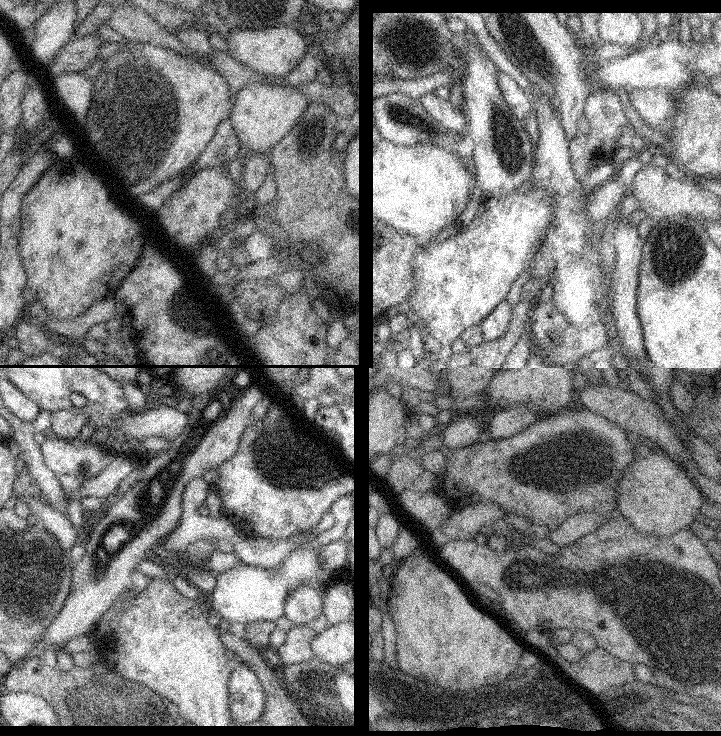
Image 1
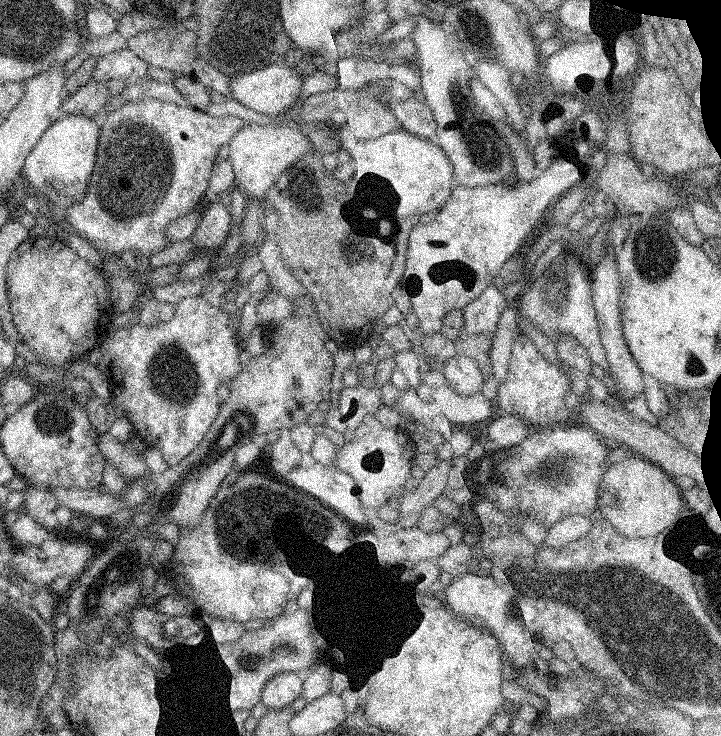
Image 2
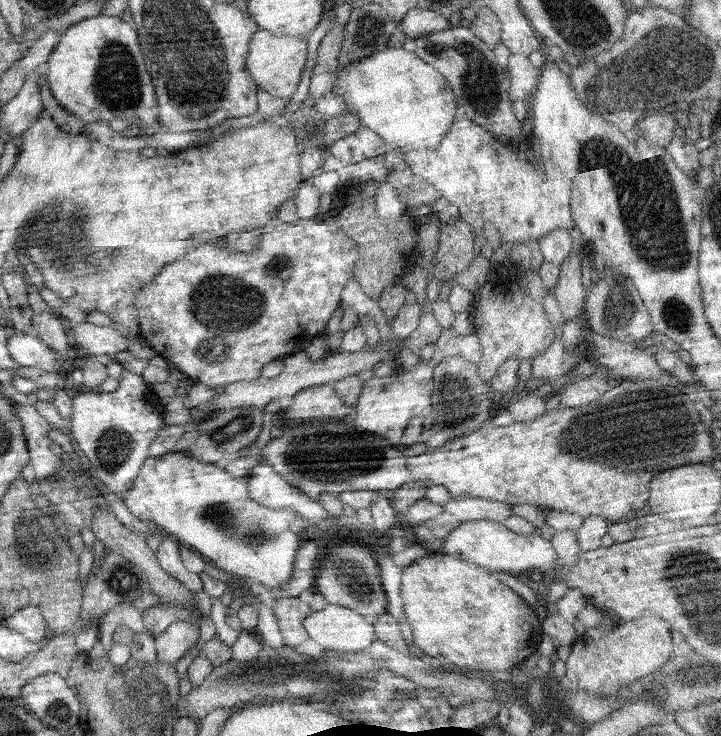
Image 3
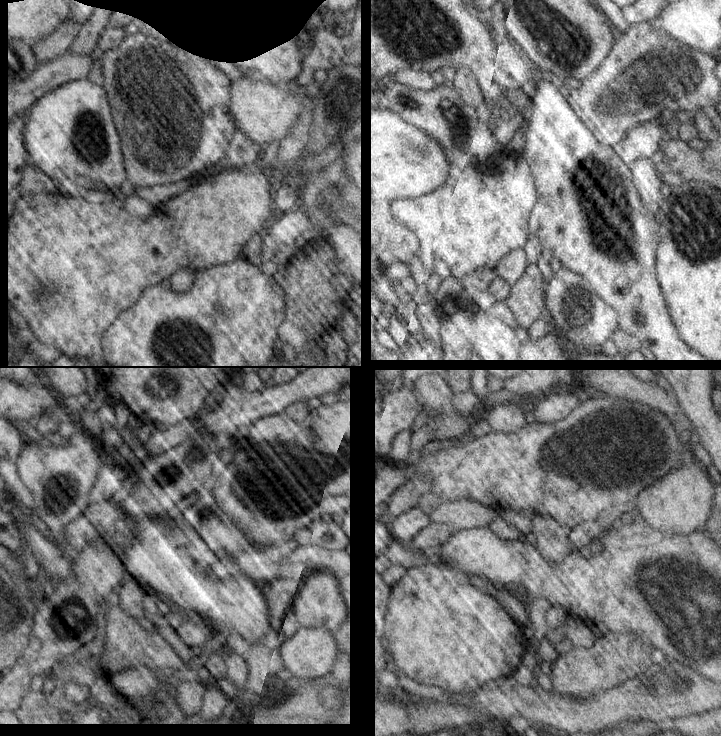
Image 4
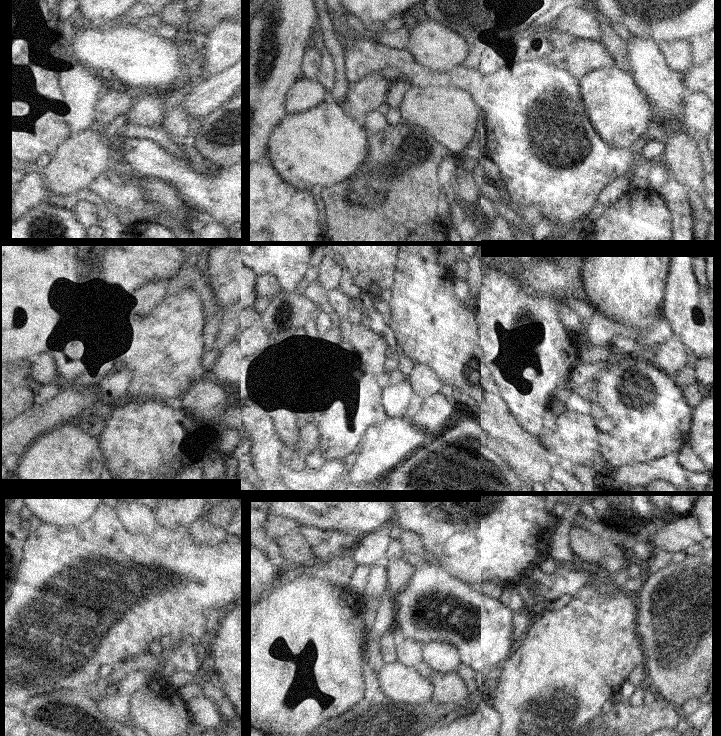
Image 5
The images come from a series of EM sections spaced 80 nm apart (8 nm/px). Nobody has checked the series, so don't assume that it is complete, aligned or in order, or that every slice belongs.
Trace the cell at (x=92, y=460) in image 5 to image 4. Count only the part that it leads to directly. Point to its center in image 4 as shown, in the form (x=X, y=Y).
(x=678, y=504)

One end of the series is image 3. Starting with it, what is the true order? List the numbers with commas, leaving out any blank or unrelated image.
3, 4, 1, 2, 5

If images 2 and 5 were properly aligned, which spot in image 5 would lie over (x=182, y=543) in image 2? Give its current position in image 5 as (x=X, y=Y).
(x=527, y=504)

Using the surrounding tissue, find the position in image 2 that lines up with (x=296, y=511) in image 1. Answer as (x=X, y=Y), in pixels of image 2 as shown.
(x=269, y=587)

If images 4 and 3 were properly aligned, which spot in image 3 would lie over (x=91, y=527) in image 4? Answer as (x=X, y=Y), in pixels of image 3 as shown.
(x=138, y=481)

